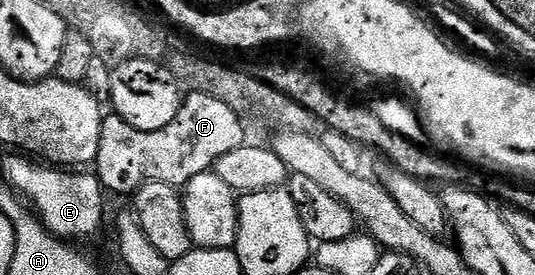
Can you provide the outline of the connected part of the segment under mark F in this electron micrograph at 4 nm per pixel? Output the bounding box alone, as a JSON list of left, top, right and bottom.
[94,93,246,195]

